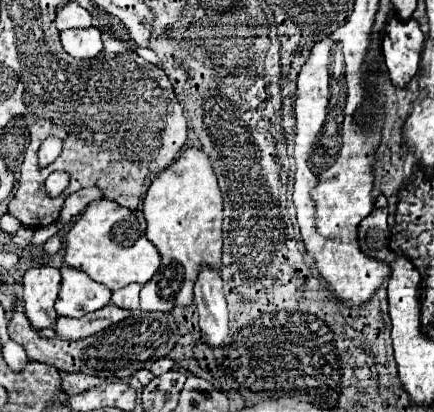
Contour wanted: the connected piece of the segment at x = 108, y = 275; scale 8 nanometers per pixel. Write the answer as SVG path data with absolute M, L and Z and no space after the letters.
M101 198L91 202L81 218L73 224L65 240L63 262L85 272L91 280L119 290L131 282L147 284L159 268L159 252L145 236L147 222L141 210L129 210L113 200Z

